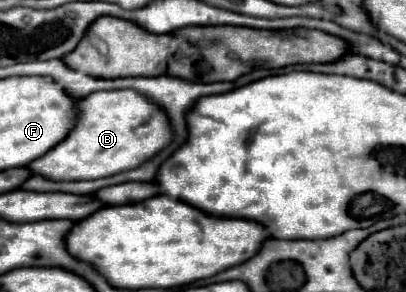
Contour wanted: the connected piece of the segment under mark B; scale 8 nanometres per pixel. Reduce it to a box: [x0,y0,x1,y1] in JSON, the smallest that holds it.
[27,89,171,181]

